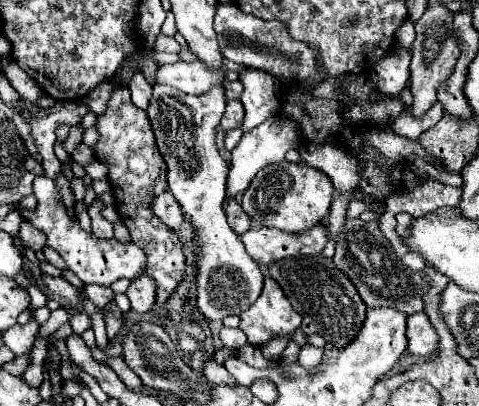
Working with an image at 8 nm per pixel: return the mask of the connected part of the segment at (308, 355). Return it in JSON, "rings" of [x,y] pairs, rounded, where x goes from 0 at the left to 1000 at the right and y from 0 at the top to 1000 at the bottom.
{"rings":[[[637,847],[637,852],[628,852],[628,862],[624,862],[624,892],[628,892],[628,901],[637,901],[637,906],[658,906],[658,901],[666,901],[670,877],[674,877],[674,857],[658,857],[658,852],[649,852],[649,847]]]}

